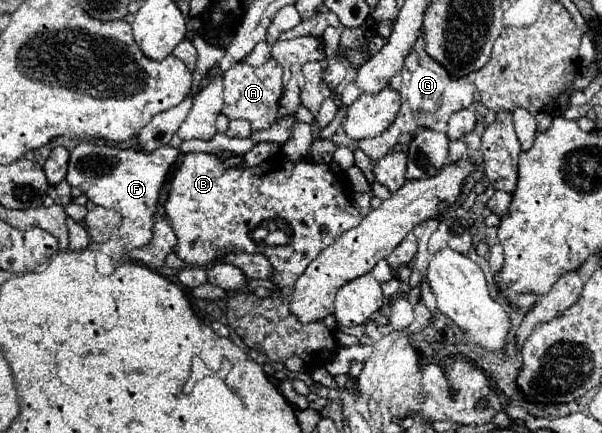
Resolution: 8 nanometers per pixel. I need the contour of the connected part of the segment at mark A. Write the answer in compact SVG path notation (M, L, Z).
M269 59L261 67L251 67L245 61L235 63L229 71L225 71L223 83L225 83L223 113L229 119L249 119L253 131L267 129L277 121L279 99L283 89L281 89L281 65L275 59Z

